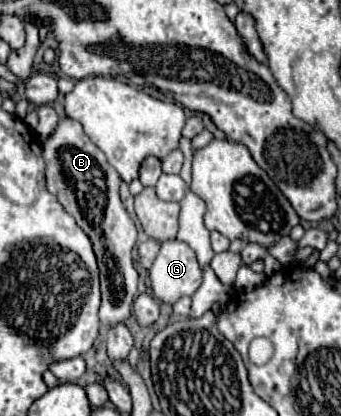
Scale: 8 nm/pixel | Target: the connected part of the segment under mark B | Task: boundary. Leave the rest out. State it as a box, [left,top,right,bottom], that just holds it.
[43,116,139,330]

